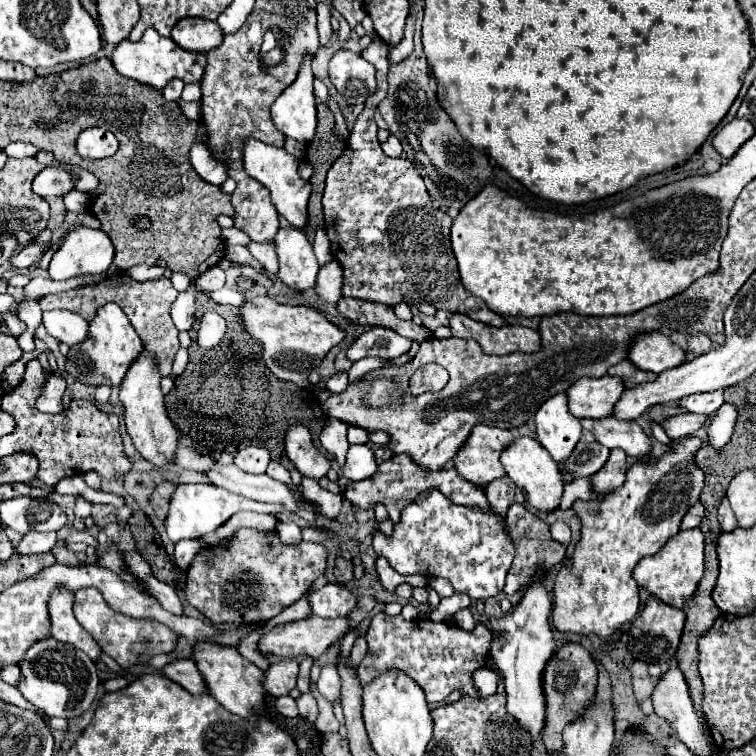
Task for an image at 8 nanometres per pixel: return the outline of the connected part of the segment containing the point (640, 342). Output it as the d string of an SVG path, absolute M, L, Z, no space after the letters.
M651 332L651 336L635 336L627 358L641 370L661 374L663 370L683 364L685 352L661 332Z

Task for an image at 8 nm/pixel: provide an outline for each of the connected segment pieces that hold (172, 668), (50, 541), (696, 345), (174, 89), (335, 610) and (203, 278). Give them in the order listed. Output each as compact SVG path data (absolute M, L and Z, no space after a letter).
M189 658L173 660L173 662L169 662L167 666L163 666L161 672L163 672L169 680L175 680L179 686L183 686L183 688L185 688L187 692L191 692L191 694L203 694L203 692L207 692L205 682L203 682L197 666L195 666L193 660L189 660Z
M29 532L27 536L23 536L23 540L15 548L15 552L17 554L43 554L43 552L51 552L55 542L57 542L57 534L55 532L47 532L47 534Z
M693 334L693 336L689 338L689 352L691 352L693 356L699 356L699 354L709 352L711 346L713 346L713 344L711 344L709 336L705 336L705 334Z
M171 80L161 92L163 92L163 98L169 100L169 102L177 102L181 98L181 92L183 92L183 82L181 80Z
M327 584L327 588L313 592L309 602L313 606L313 614L317 616L347 616L357 606L355 596L339 584Z
M209 268L205 274L199 276L199 280L195 280L195 284L199 288L221 288L225 284L225 272L221 268Z

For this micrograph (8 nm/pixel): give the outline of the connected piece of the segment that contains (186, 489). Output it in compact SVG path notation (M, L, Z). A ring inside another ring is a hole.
M179 484L169 502L165 532L173 542L183 538L201 538L203 534L213 532L217 526L229 520L237 510L241 510L243 502L245 502L243 496L231 494L213 484Z

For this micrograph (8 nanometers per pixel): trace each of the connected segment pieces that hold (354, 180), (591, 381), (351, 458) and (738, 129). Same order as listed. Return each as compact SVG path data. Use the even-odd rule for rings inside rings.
M377 38L361 54L377 70L377 88L357 116L343 156L329 168L323 192L331 254L343 268L343 296L387 306L399 302L427 302L437 310L449 310L491 326L501 326L505 324L503 316L489 310L485 302L467 292L459 280L457 260L449 242L451 216L433 208L425 182L409 160L389 158L379 146L373 112L383 96L387 96L387 52L387 44ZM467 296L469 308L465 306Z
M615 376L579 378L567 390L569 412L575 418L607 418L623 390L623 382Z
M363 444L363 446L349 446L347 462L345 462L345 466L341 470L343 470L343 476L347 480L351 480L351 482L365 480L371 474L375 474L377 462L373 458L371 448L367 444Z
M735 118L733 122L729 122L727 126L723 126L715 138L713 138L713 148L723 156L723 158L733 158L737 154L737 150L755 134L753 124L749 124L747 120L739 120Z

